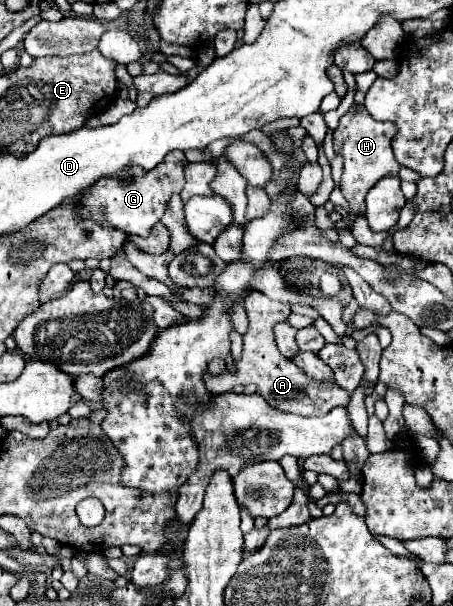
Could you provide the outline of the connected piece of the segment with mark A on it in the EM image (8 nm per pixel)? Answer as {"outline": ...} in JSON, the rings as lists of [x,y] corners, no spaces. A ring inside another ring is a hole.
{"outline":[[[252,291],[246,299],[246,309],[248,309],[250,323],[248,323],[248,331],[244,333],[242,355],[234,361],[236,371],[234,373],[224,371],[222,375],[210,375],[206,371],[204,383],[210,393],[224,393],[224,391],[232,391],[236,385],[254,383],[258,387],[258,393],[268,401],[268,405],[296,415],[324,415],[338,405],[348,405],[350,395],[344,389],[340,389],[334,381],[328,381],[326,385],[314,385],[314,381],[310,381],[302,373],[302,369],[298,369],[292,361],[286,361],[278,353],[276,341],[272,337],[272,317],[288,317],[290,315],[288,305],[270,301],[262,293]]]}

